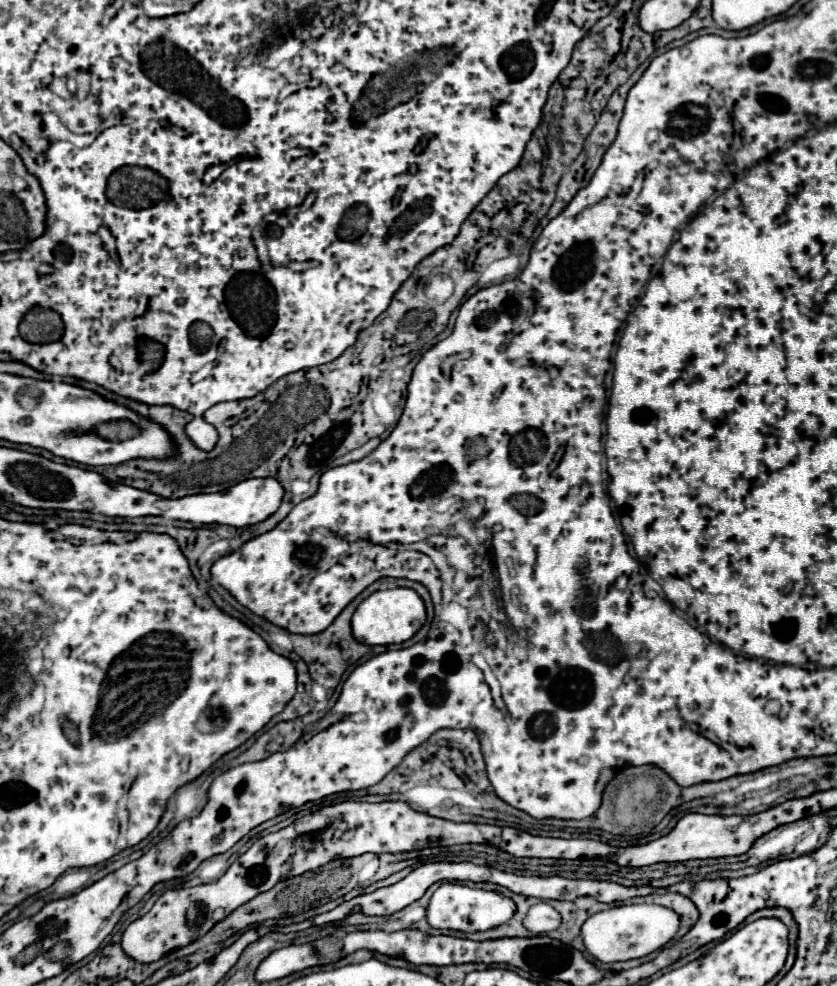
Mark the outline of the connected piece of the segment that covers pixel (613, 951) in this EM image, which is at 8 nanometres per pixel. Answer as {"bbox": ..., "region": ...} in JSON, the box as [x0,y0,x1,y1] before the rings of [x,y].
{"bbox":[582,904,680,962],"region":[[[626,904],[590,916],[582,926],[582,940],[588,952],[600,962],[632,960],[642,958],[668,944],[674,938],[678,924],[680,924],[678,914],[674,910],[668,910],[666,906]]]}

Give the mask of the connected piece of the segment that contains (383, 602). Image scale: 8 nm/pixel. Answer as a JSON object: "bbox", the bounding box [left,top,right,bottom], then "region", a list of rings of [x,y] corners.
{"bbox":[352,588,426,646],"region":[[[394,588],[394,590],[378,590],[368,596],[352,616],[352,634],[358,642],[368,646],[388,646],[402,644],[410,640],[426,622],[426,608],[422,598],[410,588]]]}

